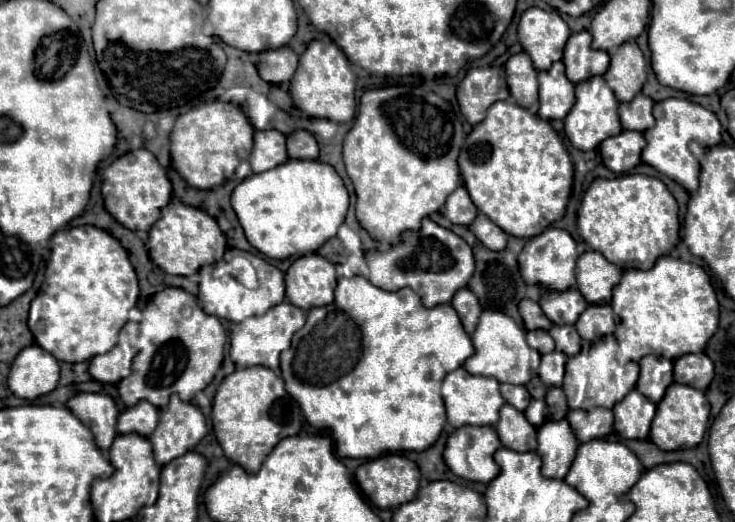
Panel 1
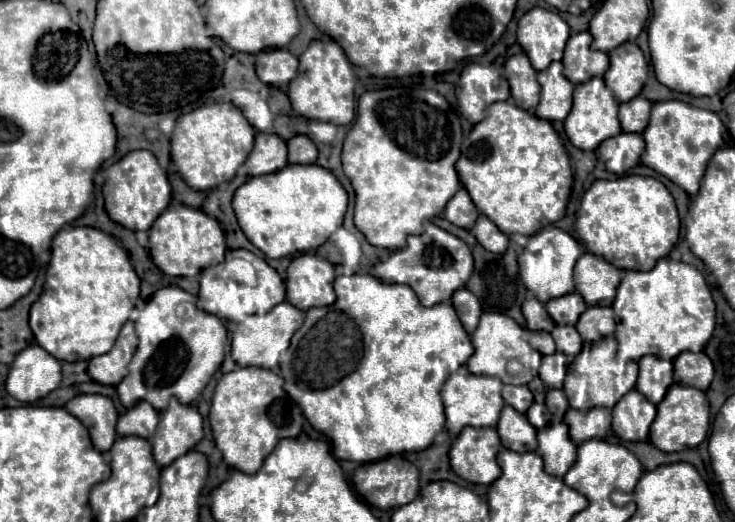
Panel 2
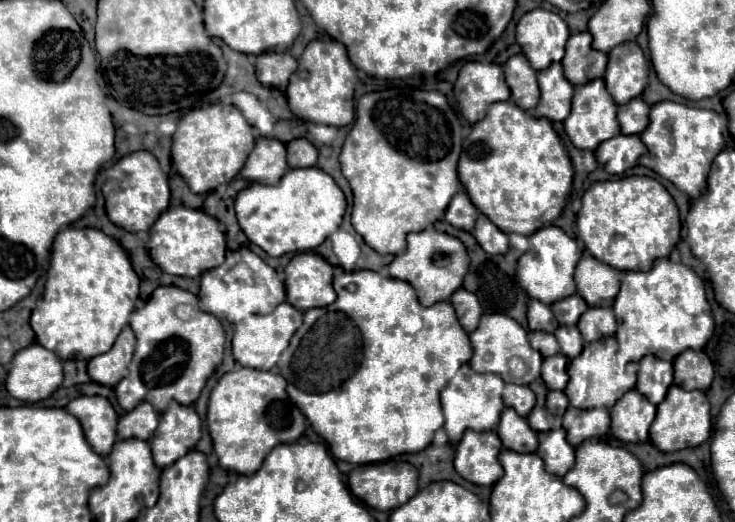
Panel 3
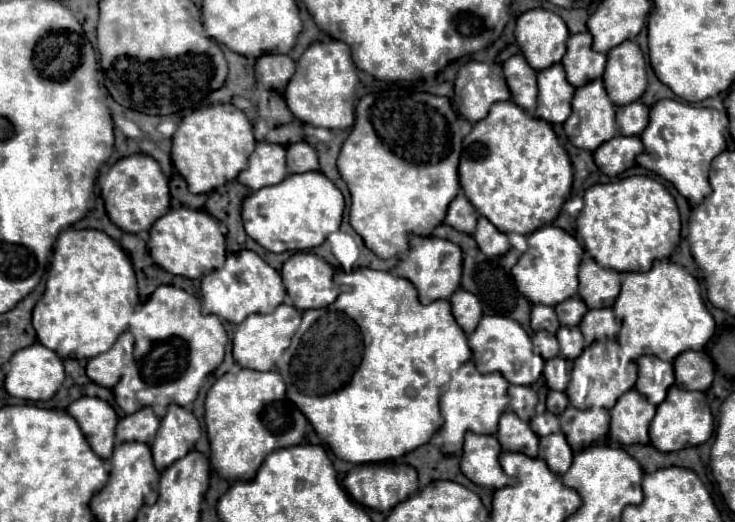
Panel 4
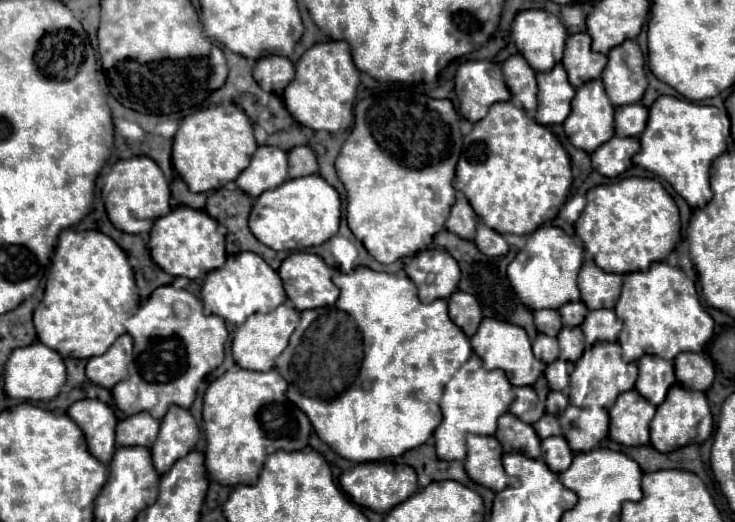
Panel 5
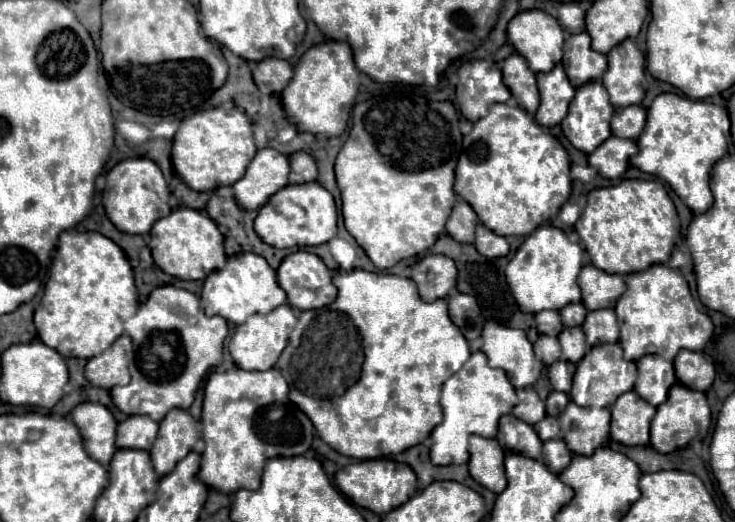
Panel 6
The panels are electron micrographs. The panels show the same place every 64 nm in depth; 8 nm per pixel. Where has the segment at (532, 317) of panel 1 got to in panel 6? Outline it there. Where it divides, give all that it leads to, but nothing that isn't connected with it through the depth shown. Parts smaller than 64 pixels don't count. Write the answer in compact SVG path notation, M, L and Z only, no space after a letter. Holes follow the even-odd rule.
M542 310L536 314L536 324L538 324L538 332L546 334L546 336L558 336L562 326L560 314L556 310Z

